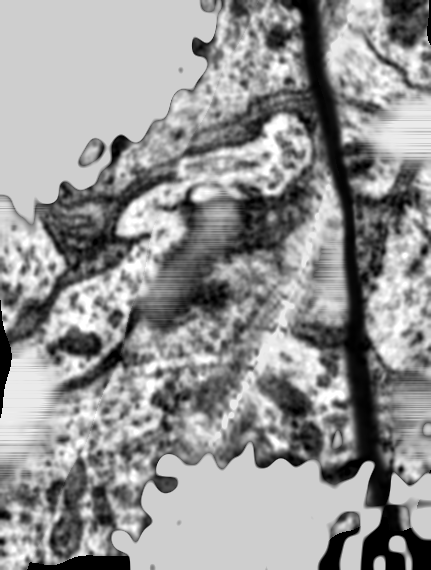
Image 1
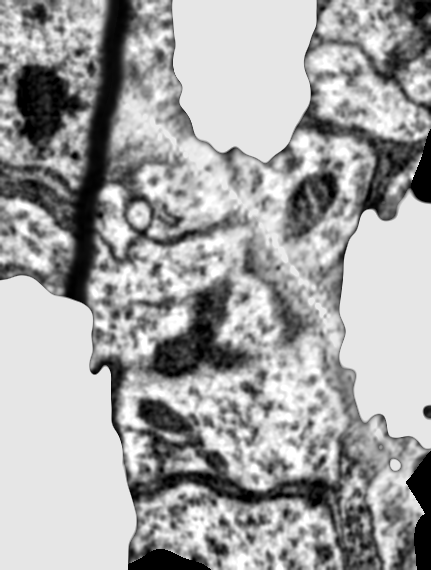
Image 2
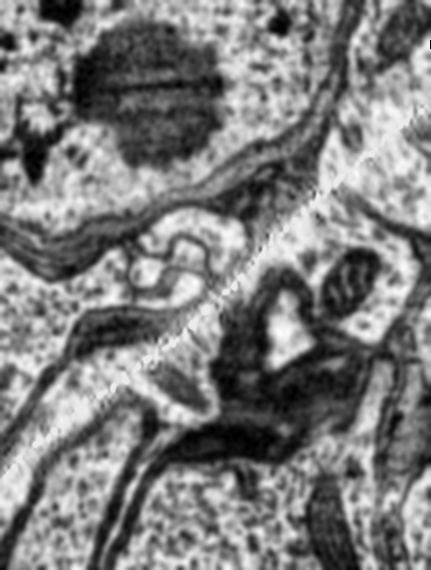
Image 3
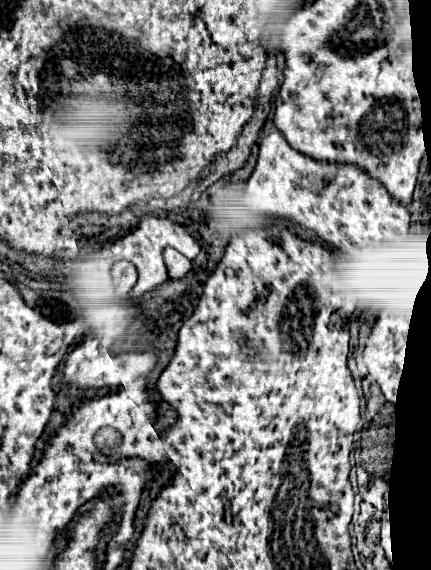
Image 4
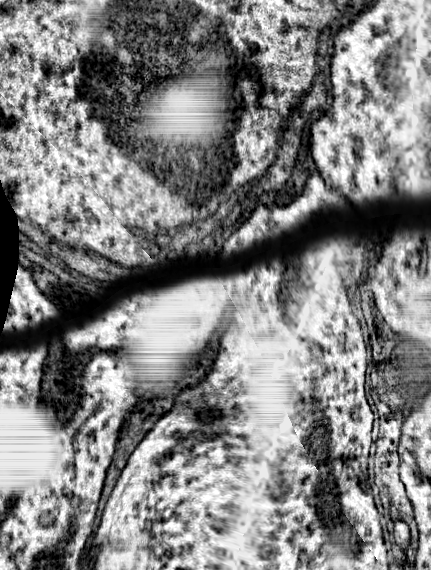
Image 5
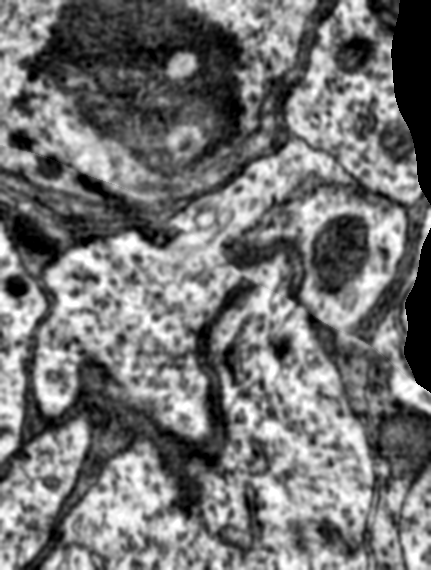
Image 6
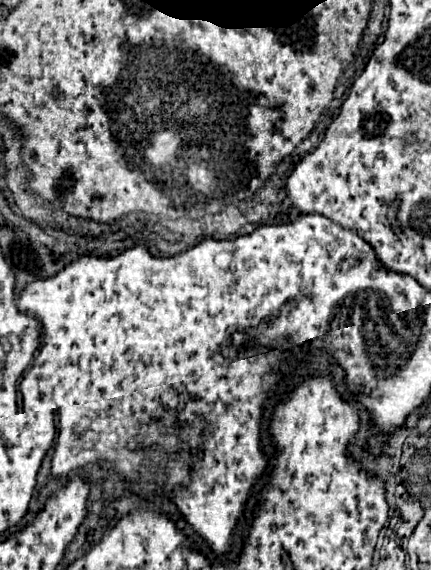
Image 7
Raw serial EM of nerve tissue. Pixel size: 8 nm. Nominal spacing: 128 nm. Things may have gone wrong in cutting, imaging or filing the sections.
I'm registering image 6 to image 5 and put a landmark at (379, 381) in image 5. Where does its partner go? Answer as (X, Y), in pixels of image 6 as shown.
(380, 449)

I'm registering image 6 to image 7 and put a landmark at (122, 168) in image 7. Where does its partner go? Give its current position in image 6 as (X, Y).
(84, 128)

